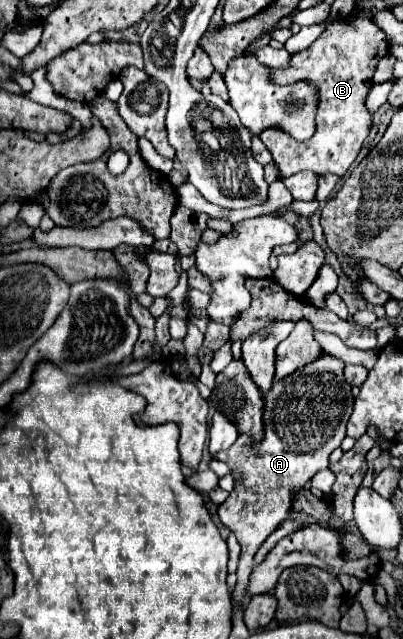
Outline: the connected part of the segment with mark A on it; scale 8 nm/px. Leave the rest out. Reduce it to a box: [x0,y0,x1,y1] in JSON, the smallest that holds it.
[213,353,353,603]

